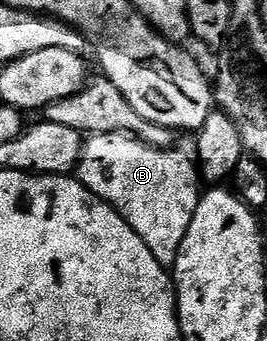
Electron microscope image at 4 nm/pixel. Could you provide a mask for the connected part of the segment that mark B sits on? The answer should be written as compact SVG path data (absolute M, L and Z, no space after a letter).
M93 135L84 142L83 156L79 158L77 168L79 182L108 203L129 224L133 233L137 233L137 237L149 245L149 253L153 253L153 257L157 257L157 261L168 269L175 266L181 241L185 241L185 233L189 233L189 221L193 221L193 213L197 213L201 198L201 176L196 160L179 150L159 151L130 135Z

